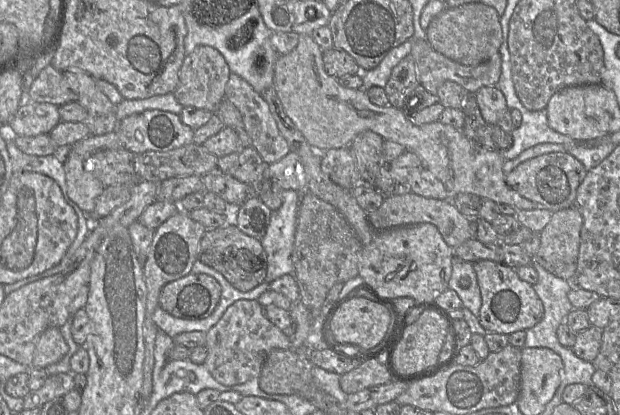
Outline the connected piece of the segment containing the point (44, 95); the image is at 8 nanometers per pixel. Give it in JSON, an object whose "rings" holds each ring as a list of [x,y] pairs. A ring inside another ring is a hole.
{"rings":[[[49,64],[40,71],[28,91],[22,92],[21,104],[24,102],[50,103],[59,107],[77,102],[77,99],[77,94],[68,87],[62,72]]]}

